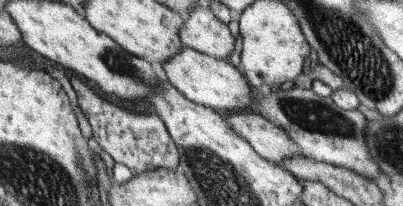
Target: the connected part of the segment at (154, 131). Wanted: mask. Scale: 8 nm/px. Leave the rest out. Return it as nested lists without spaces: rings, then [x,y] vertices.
[[[77,77],[69,79],[69,81],[77,95],[77,103],[79,103],[85,119],[91,125],[93,141],[99,145],[99,149],[103,149],[105,155],[109,155],[113,159],[113,163],[125,165],[129,169],[129,173],[133,173],[133,177],[139,173],[151,173],[157,169],[177,171],[177,163],[179,163],[179,155],[175,149],[177,143],[173,141],[173,137],[171,137],[165,121],[161,121],[161,117],[153,115],[153,111],[149,111],[145,115],[127,113],[127,111],[103,101],[99,95],[95,95],[91,89],[87,89]]]

